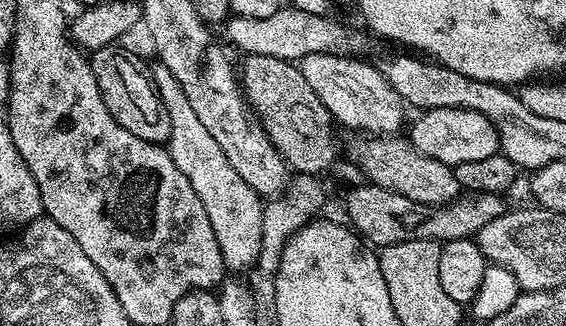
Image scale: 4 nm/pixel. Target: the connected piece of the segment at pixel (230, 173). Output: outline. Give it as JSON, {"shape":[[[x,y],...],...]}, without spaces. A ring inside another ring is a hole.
{"shape":[[[160,62],[151,68],[153,85],[161,95],[163,106],[167,106],[167,114],[171,118],[171,134],[167,151],[169,157],[183,170],[183,174],[191,182],[195,194],[199,194],[199,202],[203,202],[203,210],[207,210],[207,218],[211,218],[211,230],[215,230],[215,242],[219,242],[219,250],[223,250],[226,269],[241,272],[244,268],[252,269],[257,263],[263,242],[263,207],[262,197],[258,196],[228,162],[223,150],[219,148],[211,133],[199,122],[194,107],[187,100],[183,87],[176,80],[171,70]]]}

